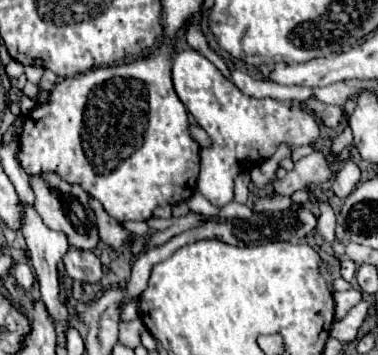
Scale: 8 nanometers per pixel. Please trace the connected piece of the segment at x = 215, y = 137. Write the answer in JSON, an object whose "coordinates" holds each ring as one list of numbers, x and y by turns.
{"coordinates":[[181,50,175,56,175,60,173,60,173,86,175,86,179,100,185,104,185,108,191,112,195,122,209,136,211,146,199,150,201,172,199,172,199,178,197,178,197,190,217,208,223,208,233,200,235,176,241,170,251,168,251,164,261,164,261,162,269,160,281,144,287,144,289,148,307,146,307,144,313,144,321,134,319,120,309,108,303,108,303,106,297,106,297,104,287,106,285,102,279,102,279,100,273,100,273,98,257,100,257,98,241,94,239,88,233,82,229,82,205,56,201,56,195,50]]}

